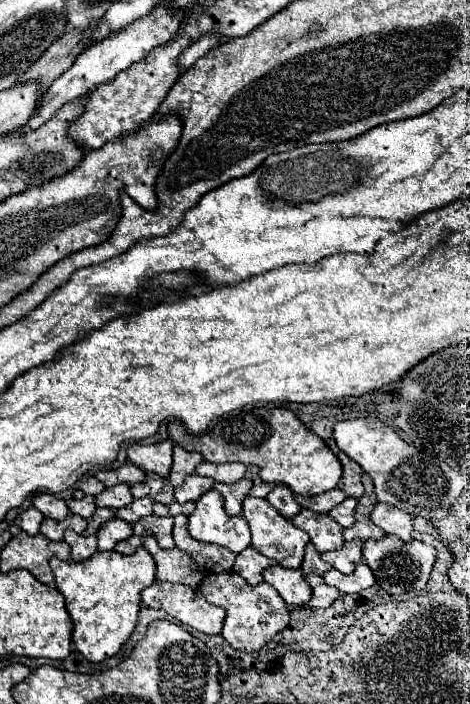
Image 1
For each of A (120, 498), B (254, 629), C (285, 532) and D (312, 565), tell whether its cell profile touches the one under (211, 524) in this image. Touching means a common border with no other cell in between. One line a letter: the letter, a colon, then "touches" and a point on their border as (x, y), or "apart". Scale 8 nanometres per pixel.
A: apart
B: apart
C: touches (248, 527)
D: apart

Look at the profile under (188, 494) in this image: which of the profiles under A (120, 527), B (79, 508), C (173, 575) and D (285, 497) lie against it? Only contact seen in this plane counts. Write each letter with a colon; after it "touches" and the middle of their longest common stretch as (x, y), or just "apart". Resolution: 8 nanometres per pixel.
A: apart
B: apart
C: apart
D: apart

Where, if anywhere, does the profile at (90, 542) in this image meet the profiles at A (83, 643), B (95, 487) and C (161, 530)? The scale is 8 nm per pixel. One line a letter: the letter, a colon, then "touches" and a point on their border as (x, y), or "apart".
A: touches (82, 560)
B: apart
C: apart

